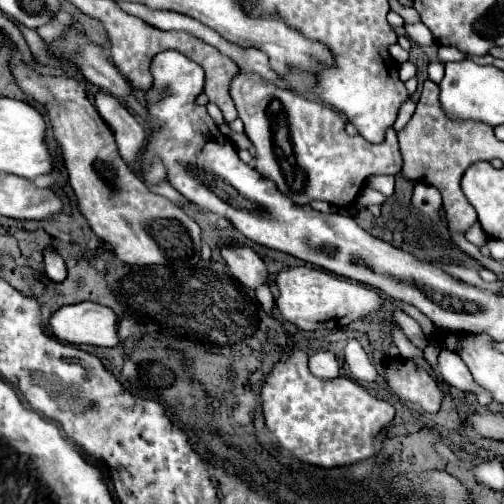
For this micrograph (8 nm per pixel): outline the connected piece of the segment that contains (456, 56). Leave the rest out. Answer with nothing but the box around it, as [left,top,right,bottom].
[438,46,466,62]

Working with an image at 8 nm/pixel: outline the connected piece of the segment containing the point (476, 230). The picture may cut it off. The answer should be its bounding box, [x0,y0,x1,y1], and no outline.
[465,221,486,248]

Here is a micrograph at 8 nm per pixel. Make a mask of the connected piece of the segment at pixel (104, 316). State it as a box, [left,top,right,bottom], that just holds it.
[50,302,124,348]

